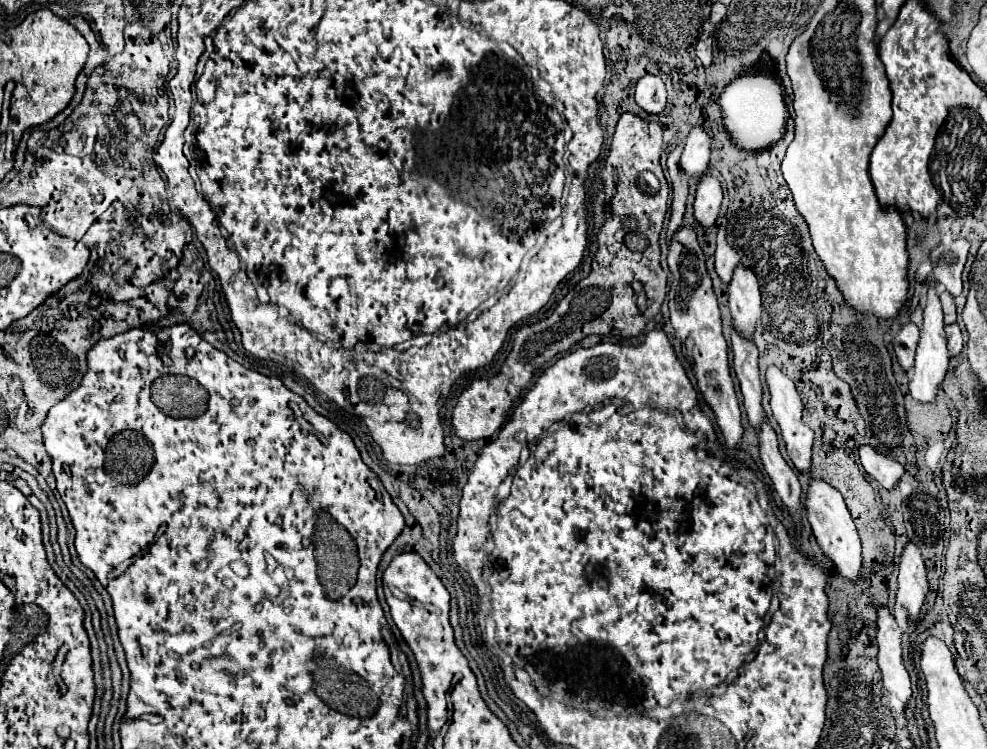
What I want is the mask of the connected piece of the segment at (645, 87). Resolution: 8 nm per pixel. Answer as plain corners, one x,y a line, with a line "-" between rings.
646,74
644,78
638,80
634,98
636,98
636,104
646,114
660,114
660,112
664,112
664,108
666,108
664,82
658,76
654,76
654,74

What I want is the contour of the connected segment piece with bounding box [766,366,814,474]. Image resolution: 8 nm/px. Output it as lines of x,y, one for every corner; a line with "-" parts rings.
770,366
766,370
766,382
768,382
768,388
770,388
770,406
772,406
772,412
774,412
774,418
776,418
778,426
782,430
782,438
786,442
788,458
792,460
792,464
802,474
808,474
810,468
812,468
812,442
814,442
814,432
812,432
812,428
808,428
802,422
802,408
804,408
804,404
802,404
798,392
796,392
796,386
776,366

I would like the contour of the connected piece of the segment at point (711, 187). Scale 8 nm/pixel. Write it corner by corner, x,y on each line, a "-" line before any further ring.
706,174
704,178
700,178
700,184
696,188
694,220
704,228
714,226
720,212
720,204
722,204
722,186
716,178

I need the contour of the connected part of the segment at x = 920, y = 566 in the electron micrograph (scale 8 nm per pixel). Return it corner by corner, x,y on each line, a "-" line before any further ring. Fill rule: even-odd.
910,542
900,558
900,574
898,574
898,592
896,592
896,604
900,604
910,620
916,620
926,594
930,592
928,580
926,580
926,568
924,560
920,556
920,550

